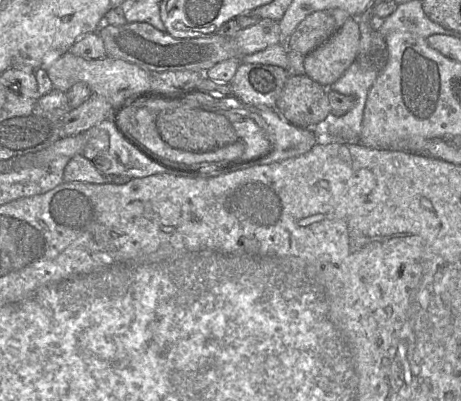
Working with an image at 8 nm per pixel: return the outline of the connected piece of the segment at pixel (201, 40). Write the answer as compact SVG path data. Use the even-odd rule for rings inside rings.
M132 22L124 25L102 24L98 34L103 40L106 56L122 59L149 72L196 71L205 72L215 64L227 59L240 59L234 37L220 34L194 38L175 38L167 31L161 31L146 22Z

